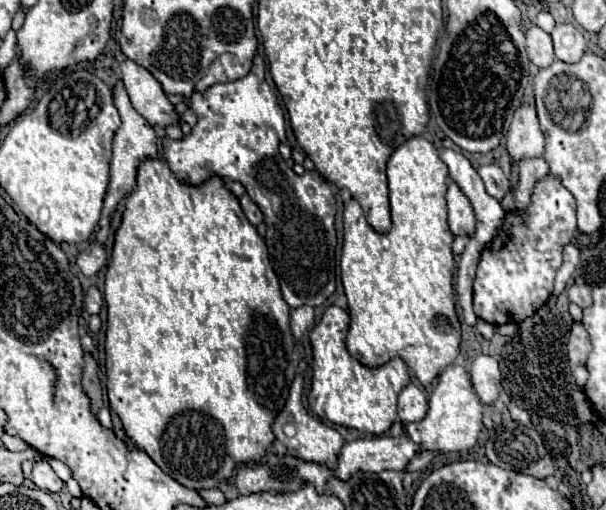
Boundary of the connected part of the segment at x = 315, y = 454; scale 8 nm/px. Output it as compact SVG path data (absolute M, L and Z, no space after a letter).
M303 351L303 357L301 357L299 363L299 371L294 378L294 382L291 384L291 391L289 391L289 397L287 397L287 403L283 407L283 411L277 415L275 423L273 423L273 433L275 437L289 449L289 453L297 459L303 459L303 461L311 461L311 463L319 463L319 465L327 465L329 469L335 469L337 467L337 457L339 457L339 451L343 447L343 437L333 429L333 427L327 427L323 421L319 421L317 417L311 417L307 413L307 409L303 407L301 398L303 395L304 383L304 371L307 368L307 357L305 351Z

